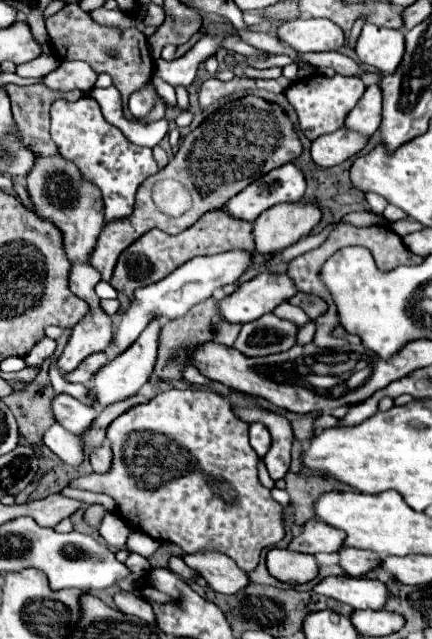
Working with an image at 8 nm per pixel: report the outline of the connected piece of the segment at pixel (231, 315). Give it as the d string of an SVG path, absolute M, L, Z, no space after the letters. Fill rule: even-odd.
M260 274L250 282L244 282L232 296L226 296L218 304L218 312L228 322L246 324L272 312L278 304L290 300L296 294L294 282L286 274Z

